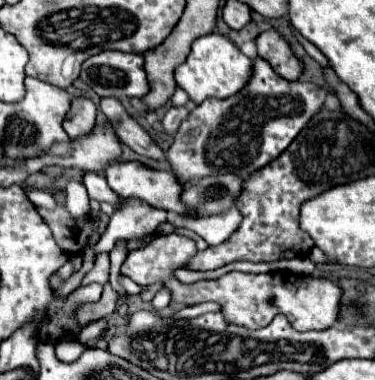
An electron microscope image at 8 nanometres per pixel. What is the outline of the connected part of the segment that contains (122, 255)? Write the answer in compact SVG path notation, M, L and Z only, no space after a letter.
M119 240L116 242L114 248L109 254L110 256L110 279L109 283L119 295L126 294L119 283L120 268L127 257L126 240Z

